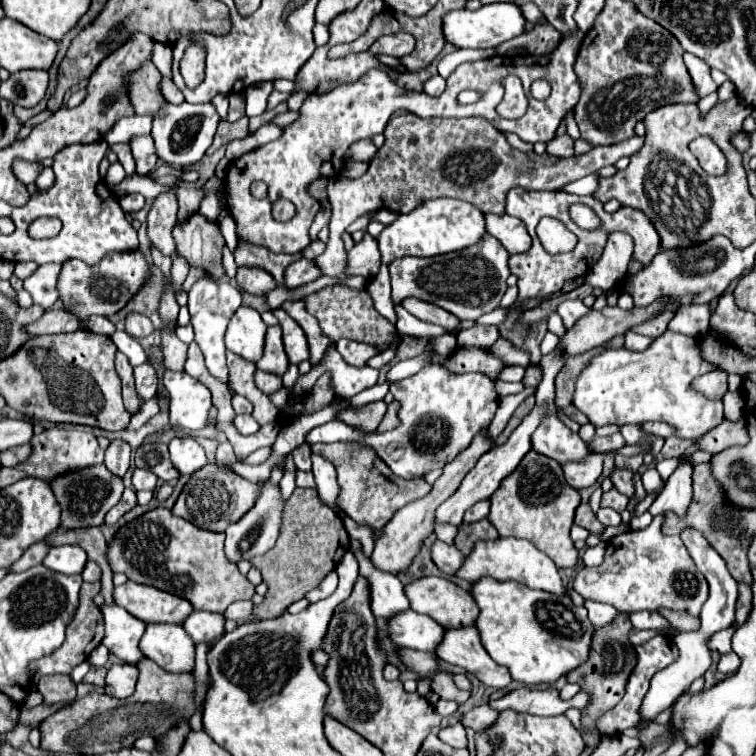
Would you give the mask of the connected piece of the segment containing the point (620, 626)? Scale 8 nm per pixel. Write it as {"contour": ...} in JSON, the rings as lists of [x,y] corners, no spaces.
{"contour":[[[621,612],[609,626],[595,630],[589,660],[567,674],[569,682],[575,682],[581,686],[581,690],[589,692],[589,708],[585,708],[585,712],[581,712],[581,724],[587,730],[587,732],[581,732],[581,736],[583,736],[587,748],[599,746],[601,734],[597,732],[597,716],[601,716],[601,712],[607,712],[609,708],[615,708],[619,704],[623,690],[625,690],[625,680],[629,680],[629,672],[633,672],[633,668],[637,664],[635,646],[629,642],[629,632],[631,632],[631,622],[629,622],[627,614]]]}

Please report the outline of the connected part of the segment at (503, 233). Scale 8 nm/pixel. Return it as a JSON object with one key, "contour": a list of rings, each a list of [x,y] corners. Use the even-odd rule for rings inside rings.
{"contour":[[[485,214],[487,232],[495,236],[509,254],[521,254],[531,248],[531,236],[521,220],[509,214]]]}

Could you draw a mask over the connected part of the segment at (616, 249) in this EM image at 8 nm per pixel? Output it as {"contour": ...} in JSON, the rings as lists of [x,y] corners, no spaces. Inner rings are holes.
{"contour":[[[613,232],[607,238],[607,246],[601,262],[587,272],[585,282],[593,288],[611,290],[619,280],[627,276],[627,264],[633,252],[633,240],[623,232]]]}

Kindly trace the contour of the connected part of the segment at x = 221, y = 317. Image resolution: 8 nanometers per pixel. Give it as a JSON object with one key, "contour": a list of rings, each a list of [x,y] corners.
{"contour":[[[204,271],[203,278],[199,282],[195,282],[193,288],[189,290],[189,314],[191,314],[191,324],[195,330],[195,342],[199,344],[201,352],[205,356],[207,370],[211,372],[211,376],[221,380],[223,384],[227,384],[227,380],[229,380],[223,334],[225,334],[225,328],[227,328],[233,312],[239,306],[241,306],[241,292],[235,286],[231,286],[227,280],[215,280],[209,272]]]}

